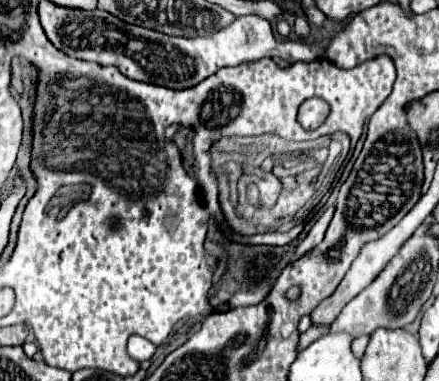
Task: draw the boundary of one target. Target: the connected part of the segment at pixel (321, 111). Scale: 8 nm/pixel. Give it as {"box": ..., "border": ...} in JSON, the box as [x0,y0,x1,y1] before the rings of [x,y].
{"box":[299,98,329,128],"border":[[[311,98],[299,108],[299,122],[303,122],[307,128],[315,128],[323,122],[323,118],[327,118],[329,112],[329,105],[321,98]]]}

